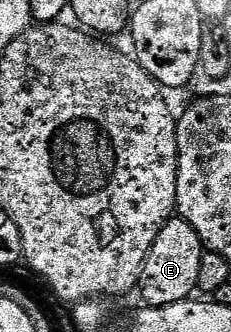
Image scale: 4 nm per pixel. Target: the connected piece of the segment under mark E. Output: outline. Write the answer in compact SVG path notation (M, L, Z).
M177 215L166 222L166 226L156 235L156 243L146 256L146 262L142 268L140 278L140 294L150 307L175 305L187 300L190 292L198 289L198 276L200 275L200 263L204 246L200 235L191 227L184 218Z

